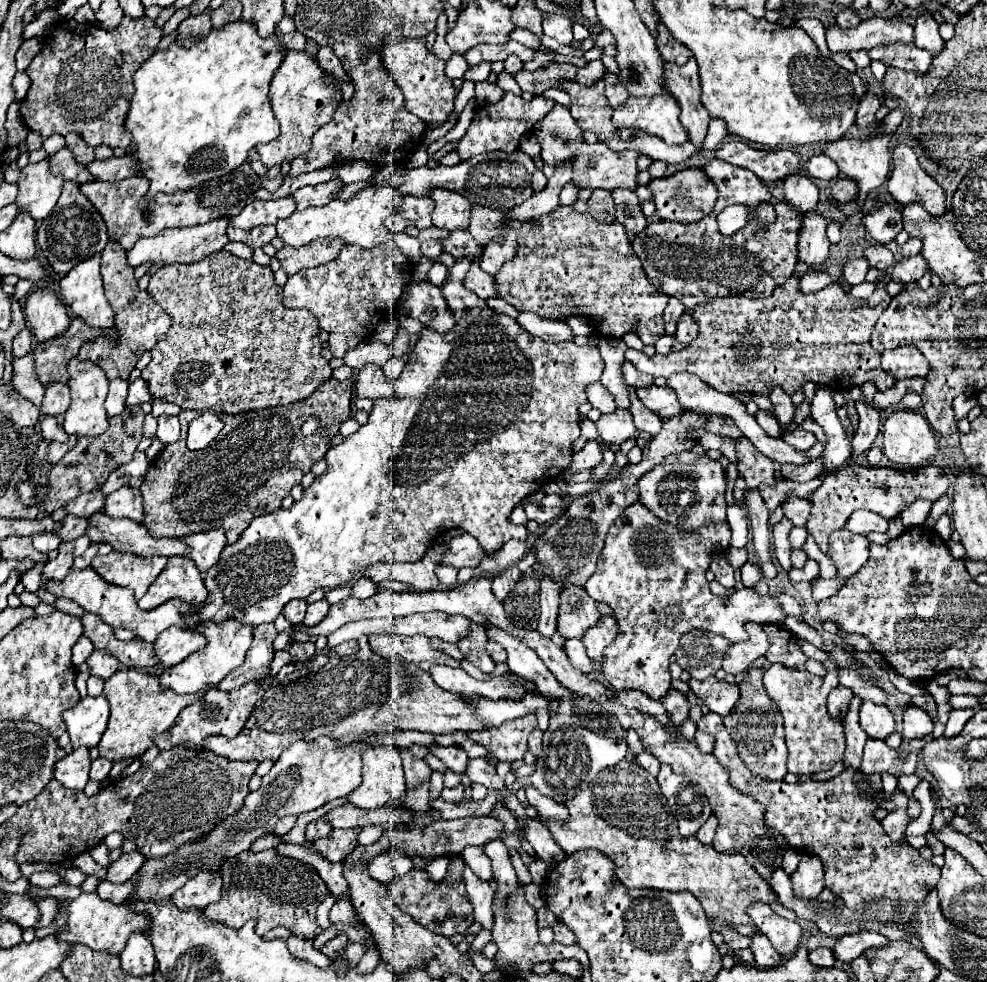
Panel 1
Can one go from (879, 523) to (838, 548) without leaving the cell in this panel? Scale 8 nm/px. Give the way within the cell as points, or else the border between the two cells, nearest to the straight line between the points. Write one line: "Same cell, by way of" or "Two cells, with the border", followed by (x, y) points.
Two cells, with the border (844, 529), (848, 530), (849, 532), (852, 532), (853, 534), (867, 535)

